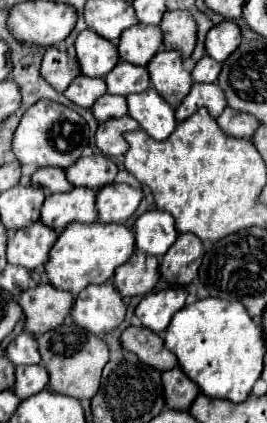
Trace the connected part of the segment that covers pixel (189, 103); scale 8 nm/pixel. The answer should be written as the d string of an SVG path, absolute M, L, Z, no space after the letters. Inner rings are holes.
M192 84L192 90L176 108L176 122L186 120L198 108L206 108L212 118L218 118L222 114L222 110L226 108L226 100L218 84Z

